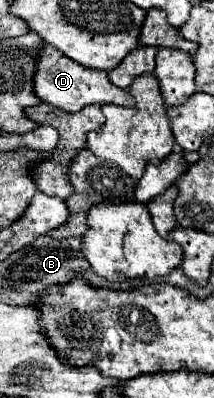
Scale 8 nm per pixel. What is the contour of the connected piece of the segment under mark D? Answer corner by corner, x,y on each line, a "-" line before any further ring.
43,45
39,49
37,55
37,63
35,63
35,75
33,75
33,91
39,97
39,101
59,107
63,111
69,113
77,113
81,111
85,105
105,105
105,103
115,103
115,105
123,105
123,107
133,107
135,99
125,91
115,87
109,79
105,71
99,69
87,69
81,63
75,63
73,59
67,59
63,53
59,53
55,47
51,45

